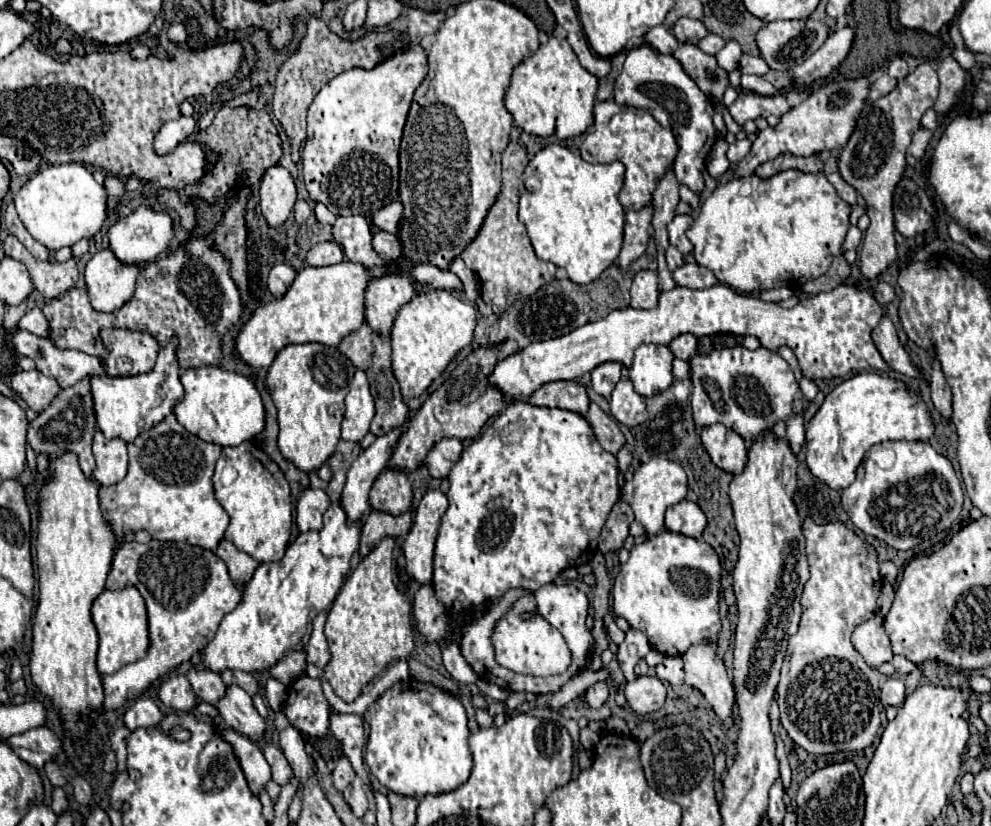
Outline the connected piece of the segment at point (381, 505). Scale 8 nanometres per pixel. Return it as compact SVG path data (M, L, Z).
M383 470L371 488L371 508L399 516L411 512L413 488L401 470Z

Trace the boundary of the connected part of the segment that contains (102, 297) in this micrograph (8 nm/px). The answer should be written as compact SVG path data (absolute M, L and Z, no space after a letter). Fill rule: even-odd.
M107 248L97 252L85 266L85 282L91 306L99 312L119 310L135 292L139 264L123 264Z

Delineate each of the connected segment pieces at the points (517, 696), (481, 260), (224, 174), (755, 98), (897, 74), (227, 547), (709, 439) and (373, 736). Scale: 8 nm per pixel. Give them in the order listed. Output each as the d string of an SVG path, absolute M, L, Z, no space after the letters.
M509 691L507 698L506 707L509 713L514 712L516 708L522 704L522 702L531 702L534 701L537 696L533 693L522 693L522 692L513 692Z
M509 144L503 152L503 188L479 230L479 236L463 250L463 262L471 268L481 282L481 298L485 304L491 304L495 314L501 314L511 302L517 298L527 298L535 294L543 284L553 280L555 266L551 262L543 262L535 256L529 236L525 232L525 224L517 218L519 204L519 186L521 176L527 166L527 154L521 144Z
M223 106L219 108L213 124L205 130L199 130L195 134L195 144L201 146L201 150L205 152L207 156L207 168L205 168L205 174L203 178L199 178L197 182L185 186L185 194L189 198L201 198L209 204L215 204L219 198L227 196L229 190L233 190L235 186L253 186L253 184L259 184L263 172L271 166L271 164L277 164L281 154L283 154L283 142L279 138L279 132L277 128L273 126L269 114L265 110L253 110L253 108L229 108L229 106Z
M741 92L737 102L729 106L731 116L737 120L739 126L743 126L747 120L755 120L759 116L767 118L769 114L783 116L789 110L789 104L783 94L779 96L759 96L753 92Z
M895 58L895 60L891 60L887 72L889 72L889 76L893 76L897 80L903 80L909 74L909 66L907 66L907 62L903 58Z
M221 540L215 554L227 564L229 568L229 574L235 582L249 582L255 568L259 566L257 560L253 560L251 556L247 556L245 552L239 552L229 540Z
M711 424L703 428L701 442L717 468L729 474L743 472L747 464L747 446L735 430L729 430L723 424Z
M409 678L391 686L365 710L363 718L369 724L365 764L387 790L421 800L429 794L451 792L467 782L473 766L467 748L467 714L449 692Z

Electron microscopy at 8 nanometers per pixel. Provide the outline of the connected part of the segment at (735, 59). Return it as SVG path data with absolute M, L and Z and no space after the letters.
M729 40L729 42L725 44L725 48L723 48L715 58L717 58L717 62L719 62L719 66L721 66L723 70L731 72L731 70L737 70L737 68L739 68L739 58L741 58L741 54L743 54L741 46L739 46L735 40Z

